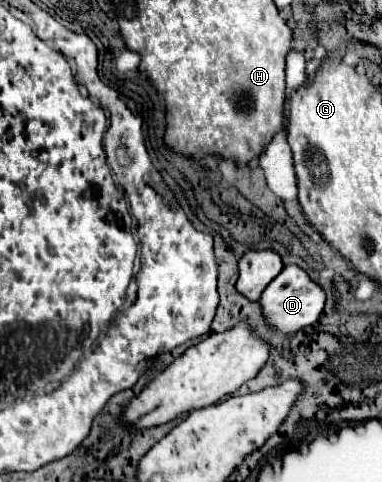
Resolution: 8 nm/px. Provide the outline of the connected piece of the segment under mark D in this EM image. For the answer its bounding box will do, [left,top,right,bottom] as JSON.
[261,264,325,334]

